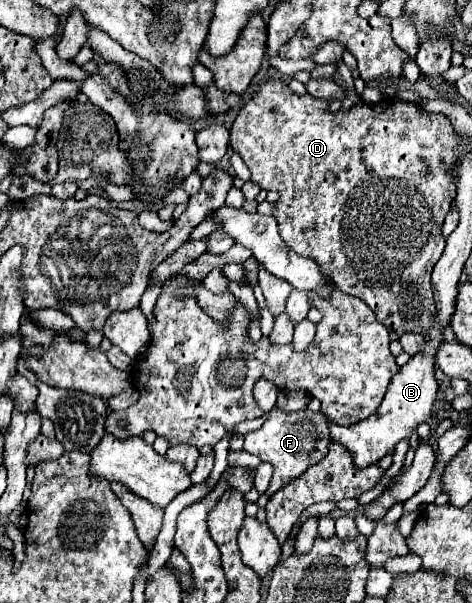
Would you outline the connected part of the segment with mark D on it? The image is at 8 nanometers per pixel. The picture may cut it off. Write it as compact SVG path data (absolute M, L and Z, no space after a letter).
M269 80L261 86L261 90L243 104L239 116L235 118L235 124L231 126L231 148L241 154L243 162L251 170L251 180L259 182L261 188L265 190L277 190L281 194L277 208L273 212L277 224L279 224L279 234L285 240L285 244L307 258L313 258L323 274L327 274L343 292L353 294L367 302L367 306L375 312L377 320L383 322L389 330L405 330L405 332L417 332L417 334L427 334L431 326L435 326L435 298L431 294L431 270L441 258L445 250L445 238L441 236L441 226L443 220L455 200L455 184L451 176L447 174L447 166L453 160L455 154L455 138L451 132L451 126L447 126L447 118L443 114L427 114L421 106L413 102L391 102L391 100L381 100L377 104L357 104L351 110L335 112L331 114L327 110L327 102L313 98L309 94L297 96L291 92L291 88L281 82L281 80Z

